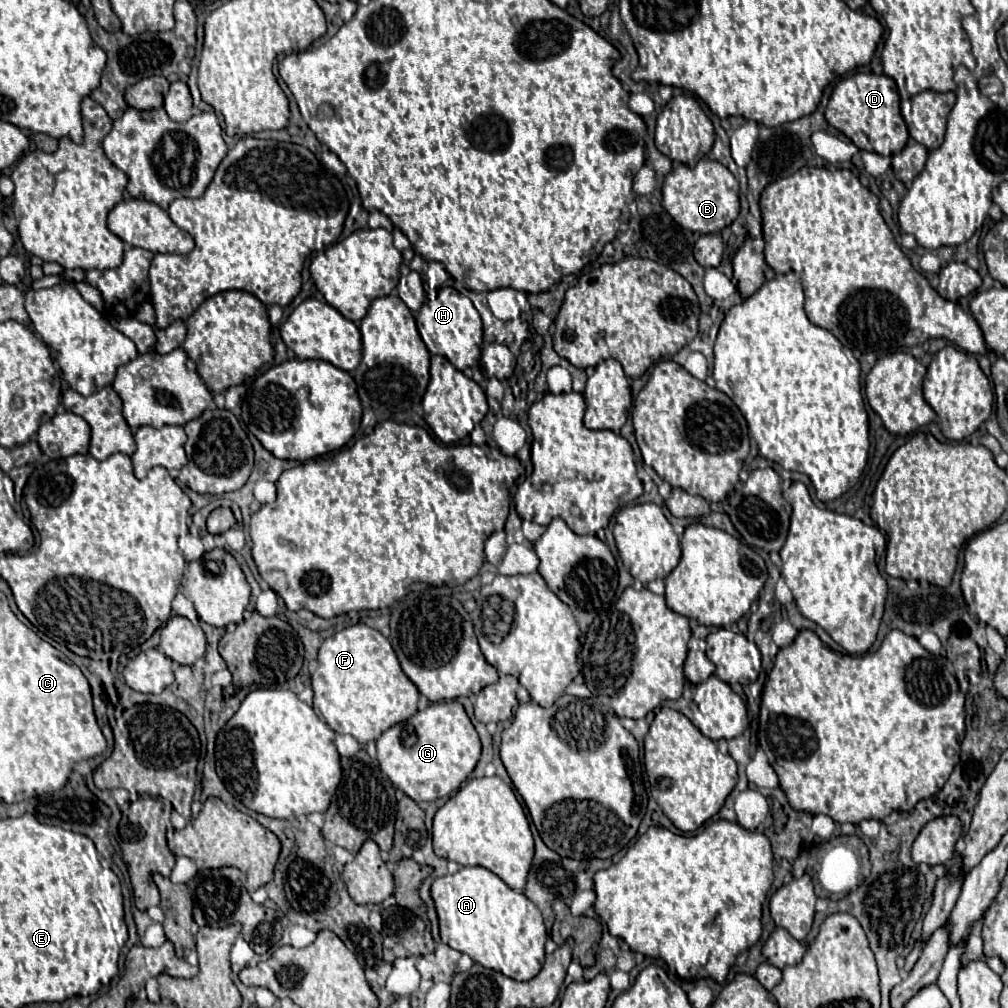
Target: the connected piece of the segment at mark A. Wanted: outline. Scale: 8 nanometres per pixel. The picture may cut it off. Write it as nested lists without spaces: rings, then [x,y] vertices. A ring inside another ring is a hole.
[[[465,866],[459,868],[455,874],[447,874],[435,880],[430,876],[421,885],[419,895],[427,906],[431,934],[436,942],[434,954],[438,964],[447,964],[450,960],[443,957],[452,956],[454,968],[462,956],[460,952],[463,952],[469,954],[477,964],[503,972],[513,980],[531,980],[539,974],[545,962],[547,940],[547,930],[541,912],[525,894],[511,890],[499,876],[495,876],[487,868]],[[431,896],[435,900],[435,905]]]

